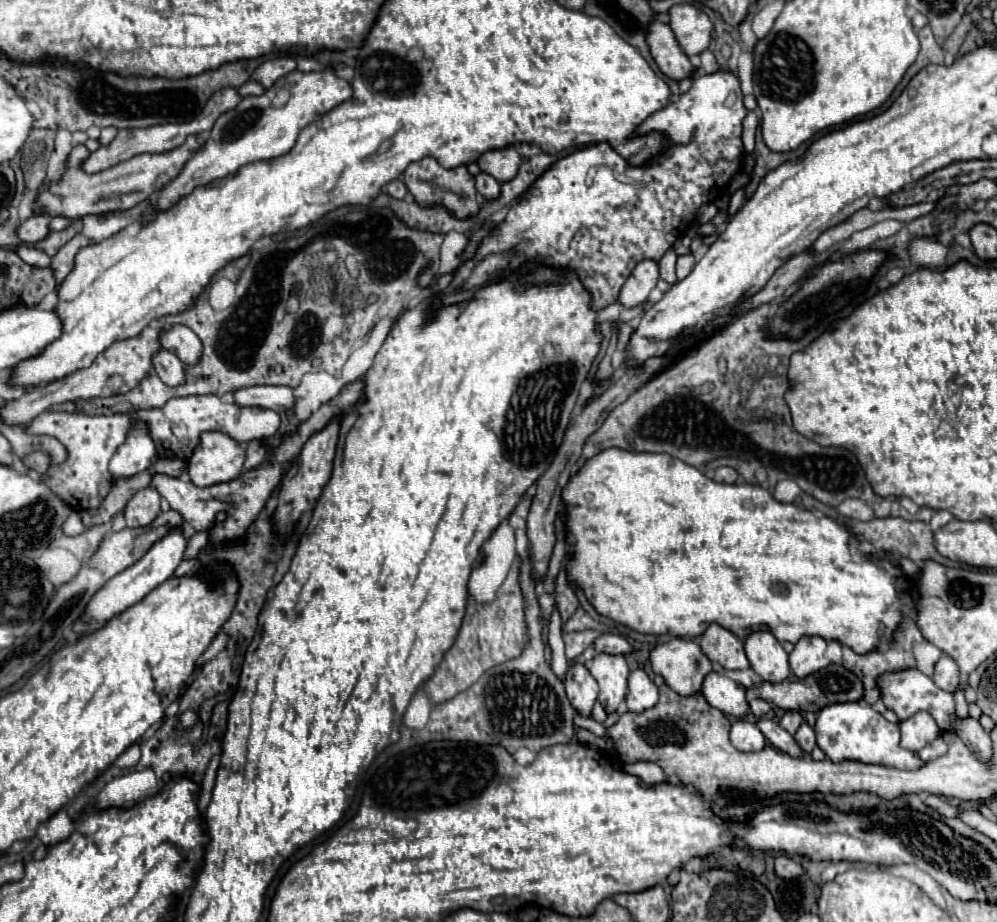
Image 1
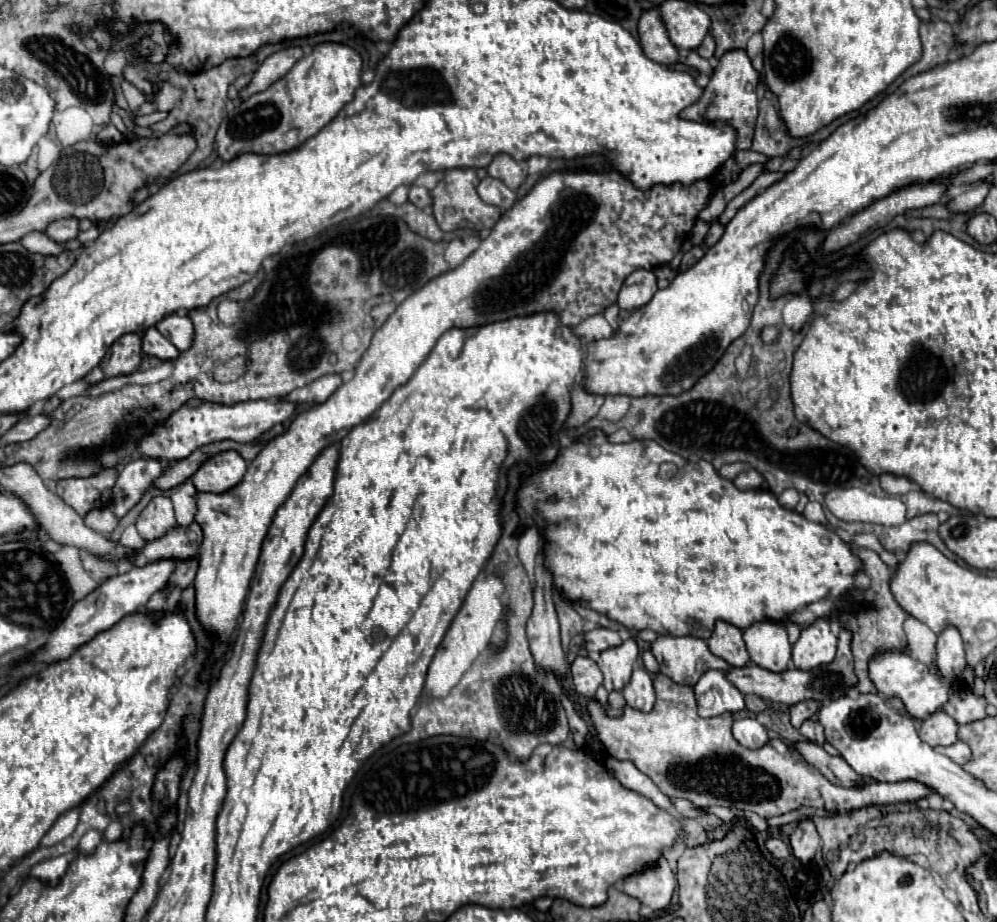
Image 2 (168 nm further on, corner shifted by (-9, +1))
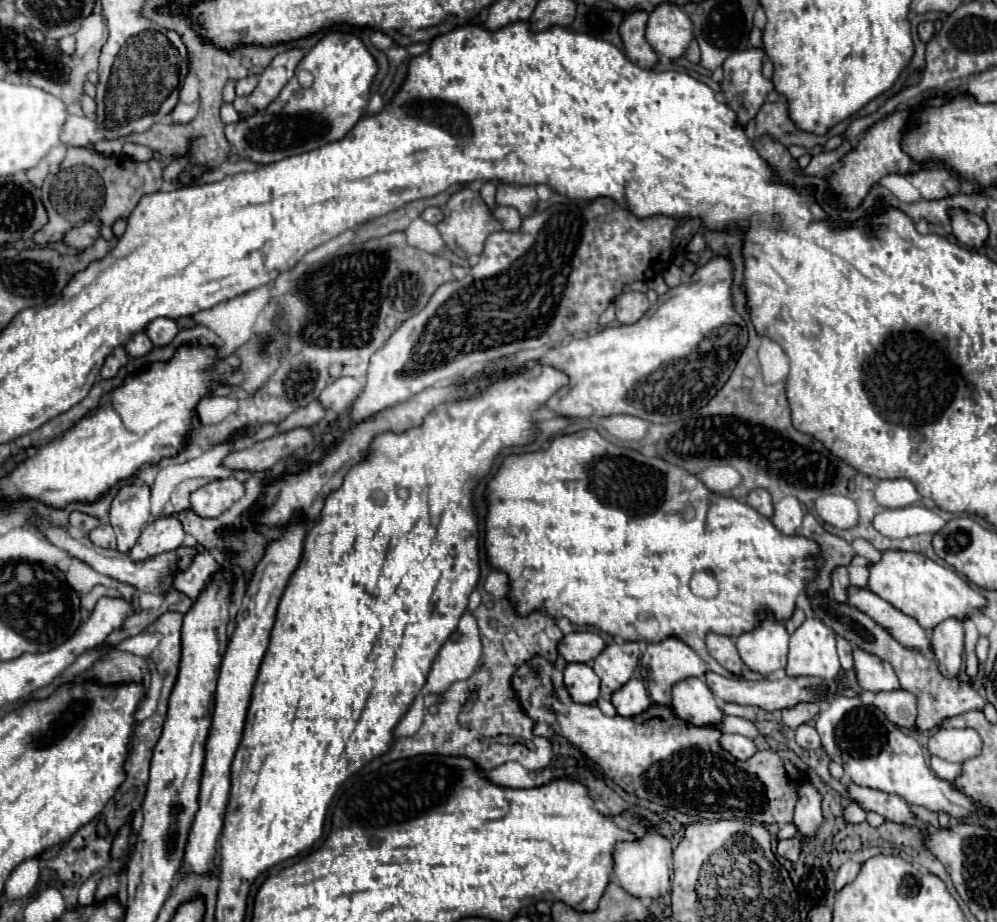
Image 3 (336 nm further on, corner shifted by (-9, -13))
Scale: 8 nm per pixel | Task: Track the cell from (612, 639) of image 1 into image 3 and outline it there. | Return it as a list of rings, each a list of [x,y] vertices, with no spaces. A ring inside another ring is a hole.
[[[569,633],[559,643],[559,653],[567,663],[589,663],[603,653],[607,643],[597,633]]]

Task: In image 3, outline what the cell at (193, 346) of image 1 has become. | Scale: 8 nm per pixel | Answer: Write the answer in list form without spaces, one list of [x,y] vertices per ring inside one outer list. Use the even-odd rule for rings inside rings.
[[[155,319],[155,321],[151,321],[147,325],[145,333],[153,341],[155,347],[165,347],[177,337],[179,327],[177,327],[177,323],[173,319]]]

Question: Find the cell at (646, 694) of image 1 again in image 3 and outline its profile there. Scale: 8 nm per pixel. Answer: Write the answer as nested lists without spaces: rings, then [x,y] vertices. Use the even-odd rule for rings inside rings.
[[[629,679],[619,691],[613,693],[611,703],[615,705],[621,717],[635,717],[651,705],[651,699],[647,695],[645,685],[639,679]]]

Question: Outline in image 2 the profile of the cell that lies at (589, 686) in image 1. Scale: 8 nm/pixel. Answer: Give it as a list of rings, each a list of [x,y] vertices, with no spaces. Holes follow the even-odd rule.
[[[577,657],[571,663],[571,675],[573,675],[575,691],[581,697],[587,697],[587,699],[591,699],[595,695],[597,687],[603,681],[599,665],[593,659],[589,659],[589,657]]]

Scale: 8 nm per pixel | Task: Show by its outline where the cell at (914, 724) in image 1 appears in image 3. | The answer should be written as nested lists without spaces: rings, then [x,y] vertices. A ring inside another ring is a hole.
[[[937,729],[927,743],[931,755],[963,763],[981,751],[981,737],[973,729]]]

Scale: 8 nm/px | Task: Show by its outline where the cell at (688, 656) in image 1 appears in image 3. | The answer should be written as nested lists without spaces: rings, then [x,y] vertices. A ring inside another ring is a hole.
[[[669,637],[661,643],[649,643],[641,655],[641,665],[649,671],[647,689],[653,703],[671,703],[671,687],[689,677],[707,673],[705,661],[683,641]]]

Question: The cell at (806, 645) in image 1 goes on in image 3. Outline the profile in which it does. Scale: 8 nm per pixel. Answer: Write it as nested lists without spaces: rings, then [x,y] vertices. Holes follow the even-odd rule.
[[[805,619],[801,627],[791,635],[789,641],[789,663],[785,673],[789,677],[821,677],[821,679],[835,679],[839,673],[839,659],[835,649],[835,633],[815,619]]]

